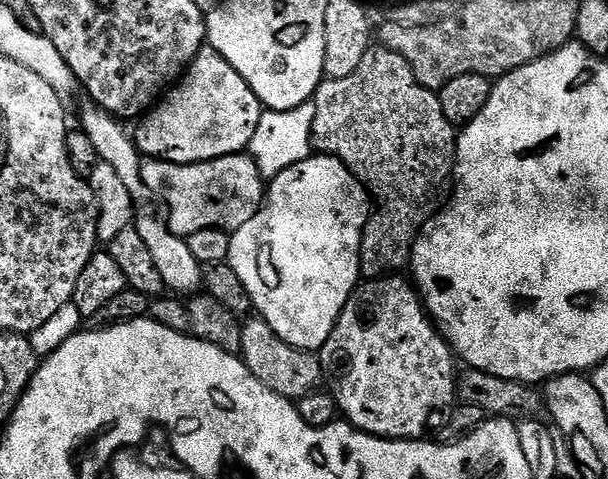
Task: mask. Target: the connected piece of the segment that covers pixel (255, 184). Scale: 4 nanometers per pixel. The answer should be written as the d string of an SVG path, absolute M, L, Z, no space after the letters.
M249 155L220 157L214 161L200 161L197 165L176 165L170 161L149 159L142 168L142 180L161 192L169 208L168 220L172 228L185 239L204 229L234 231L251 220L265 202L266 178L262 177L260 167Z

